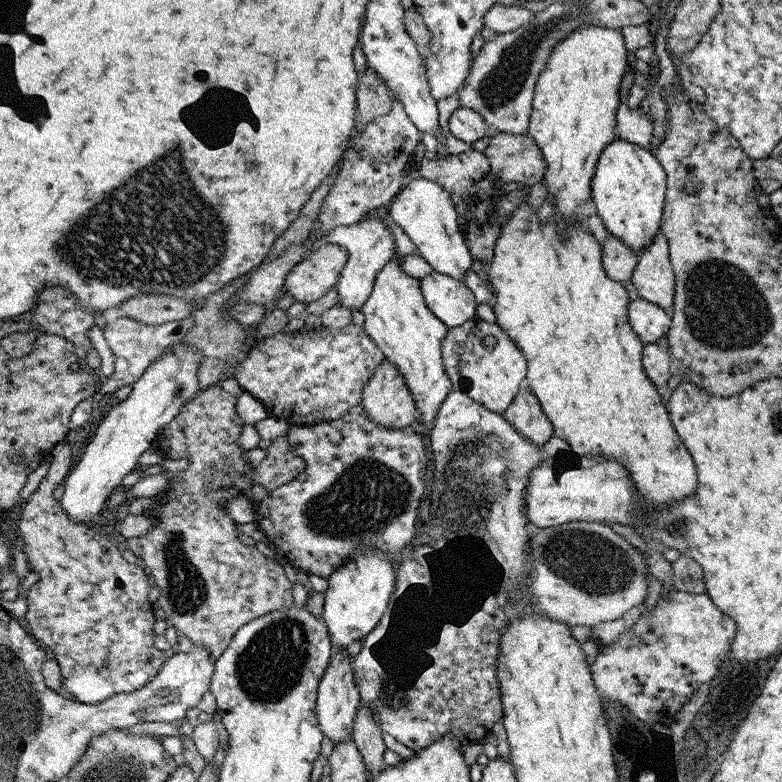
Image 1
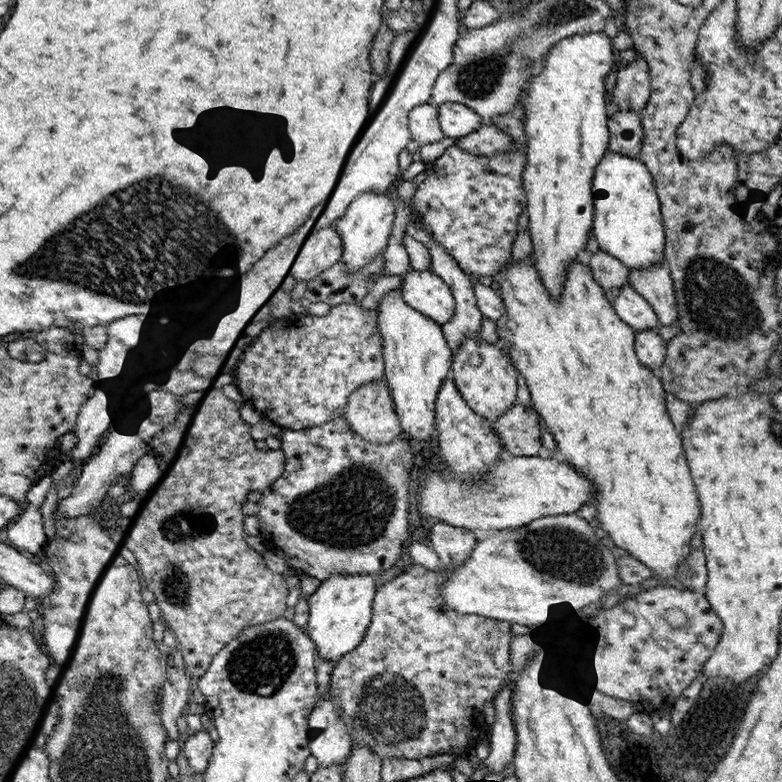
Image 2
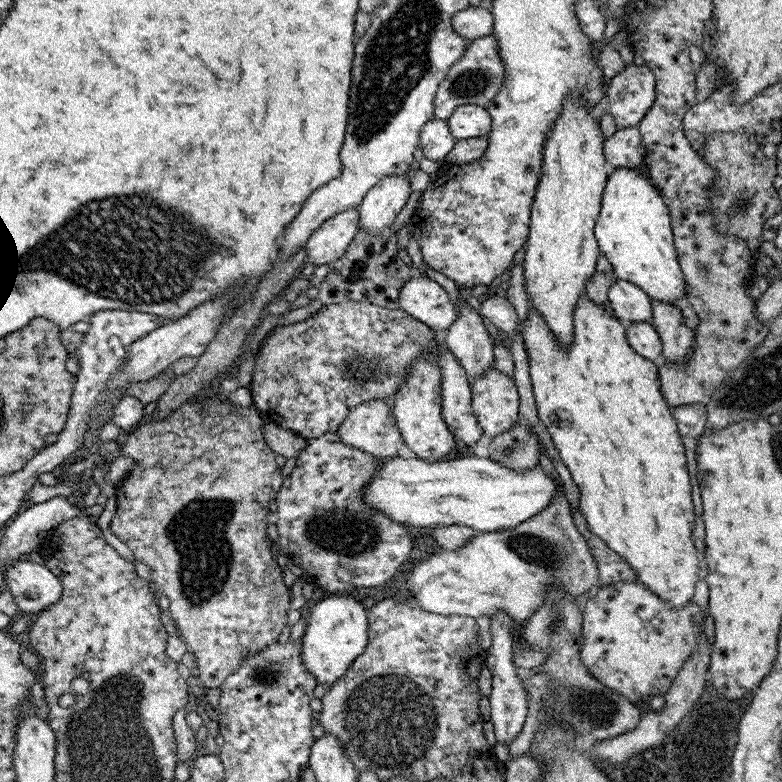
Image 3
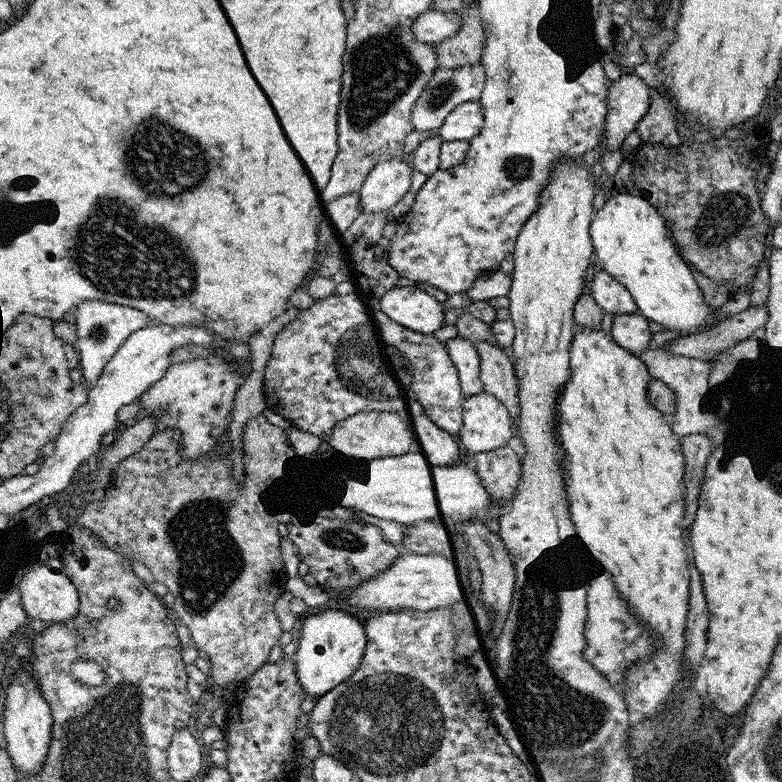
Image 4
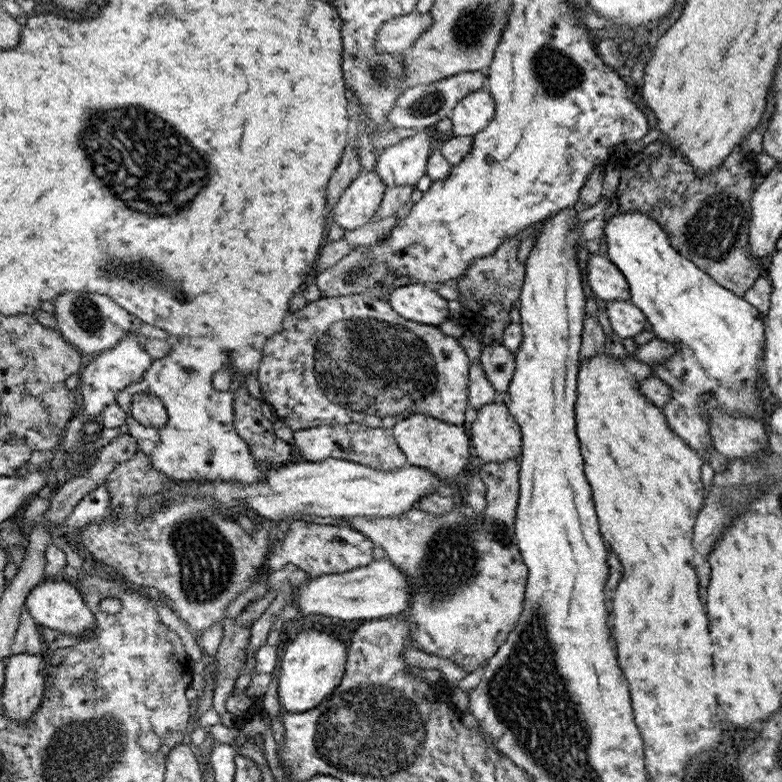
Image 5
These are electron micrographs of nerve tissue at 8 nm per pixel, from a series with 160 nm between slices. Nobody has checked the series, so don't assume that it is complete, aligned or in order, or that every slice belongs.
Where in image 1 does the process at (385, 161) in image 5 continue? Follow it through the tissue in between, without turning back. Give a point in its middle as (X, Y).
(371, 246)

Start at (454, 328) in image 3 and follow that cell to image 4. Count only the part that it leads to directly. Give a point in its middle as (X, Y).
(466, 357)

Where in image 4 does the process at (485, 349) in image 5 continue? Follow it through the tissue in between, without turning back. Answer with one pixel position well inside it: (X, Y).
(498, 373)

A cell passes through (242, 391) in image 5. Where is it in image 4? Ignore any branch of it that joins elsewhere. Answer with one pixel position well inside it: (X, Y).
(215, 544)

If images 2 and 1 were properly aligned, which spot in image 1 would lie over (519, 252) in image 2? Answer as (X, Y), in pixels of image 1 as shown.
(525, 255)

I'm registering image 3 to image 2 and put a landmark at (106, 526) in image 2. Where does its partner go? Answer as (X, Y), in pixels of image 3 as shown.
(95, 520)

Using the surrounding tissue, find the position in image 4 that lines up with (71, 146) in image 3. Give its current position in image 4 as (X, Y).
(79, 143)

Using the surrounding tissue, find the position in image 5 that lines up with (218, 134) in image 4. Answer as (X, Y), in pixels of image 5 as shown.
(209, 138)

